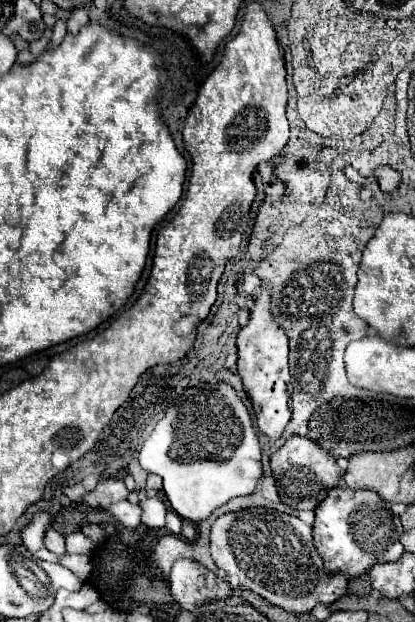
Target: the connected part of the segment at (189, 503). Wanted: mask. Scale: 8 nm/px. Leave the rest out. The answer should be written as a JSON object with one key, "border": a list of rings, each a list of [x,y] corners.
{"border":[[[216,383],[214,387],[188,387],[180,401],[164,415],[162,421],[158,421],[156,429],[146,439],[138,459],[142,469],[164,479],[164,491],[172,509],[180,517],[194,523],[206,521],[216,507],[224,505],[236,495],[252,495],[262,477],[262,451],[250,421],[250,413],[228,383]]]}

